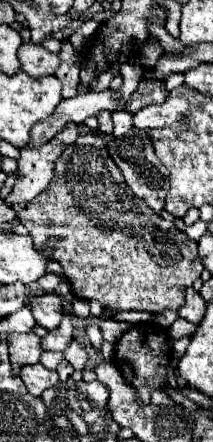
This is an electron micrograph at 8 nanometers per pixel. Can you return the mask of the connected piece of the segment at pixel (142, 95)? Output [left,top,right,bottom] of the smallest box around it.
[128,81,168,113]

